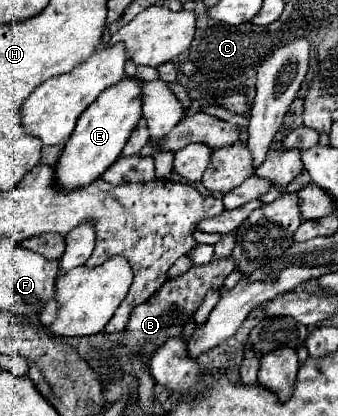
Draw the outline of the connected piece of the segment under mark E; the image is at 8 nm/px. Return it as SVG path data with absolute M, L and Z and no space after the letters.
M124 78L120 84L108 88L96 98L96 104L80 116L80 124L76 124L76 132L68 138L64 152L56 164L56 172L60 172L60 180L68 184L68 188L76 188L76 184L88 184L88 180L96 180L108 166L120 158L132 130L142 120L142 80Z

